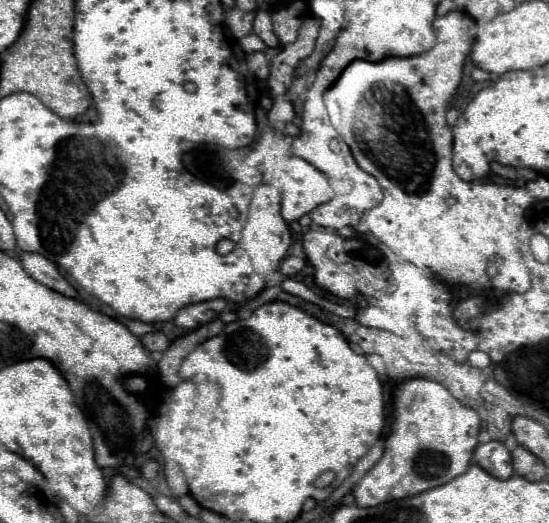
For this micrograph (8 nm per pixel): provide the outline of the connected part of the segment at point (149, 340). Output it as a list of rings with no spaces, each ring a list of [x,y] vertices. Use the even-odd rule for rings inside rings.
[[[149,332],[141,336],[141,344],[151,354],[161,354],[169,346],[169,338],[163,332]]]

